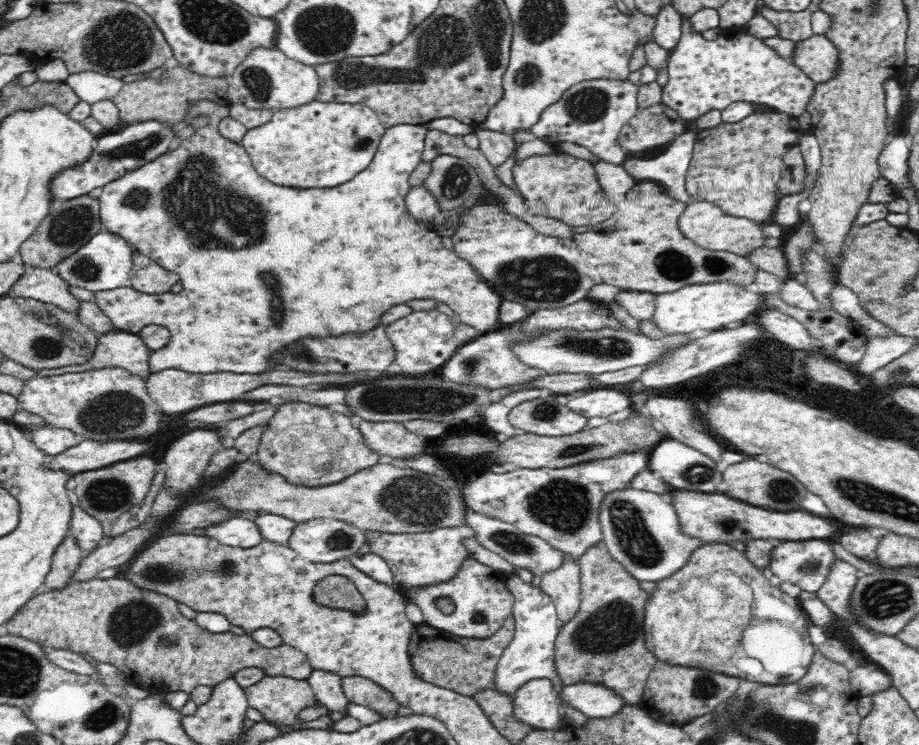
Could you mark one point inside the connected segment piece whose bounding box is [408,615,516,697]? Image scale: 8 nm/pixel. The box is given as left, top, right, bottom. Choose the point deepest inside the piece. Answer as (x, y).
(463, 665)

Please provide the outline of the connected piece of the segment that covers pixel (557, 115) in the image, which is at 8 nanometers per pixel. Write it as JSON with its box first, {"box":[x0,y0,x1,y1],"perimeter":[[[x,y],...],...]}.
{"box":[530,80,640,166],"perimeter":[[[629,80],[580,82],[564,93],[558,102],[546,107],[530,130],[536,138],[548,142],[549,145],[556,142],[578,144],[600,157],[602,161],[623,166],[631,156],[619,146],[618,136],[622,127],[630,118],[636,116],[640,109],[637,101],[638,90],[639,86]]]}

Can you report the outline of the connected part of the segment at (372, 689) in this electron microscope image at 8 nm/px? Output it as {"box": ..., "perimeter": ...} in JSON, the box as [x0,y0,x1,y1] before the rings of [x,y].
{"box":[340,677,404,718],"perimeter":[[[342,677],[342,684],[340,685],[342,685],[348,704],[368,706],[368,708],[380,714],[382,718],[396,717],[399,708],[404,707],[392,696],[392,693],[368,678]]]}

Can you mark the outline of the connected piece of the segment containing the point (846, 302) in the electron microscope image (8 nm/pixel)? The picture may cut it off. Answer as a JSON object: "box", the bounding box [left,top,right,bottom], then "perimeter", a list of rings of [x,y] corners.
{"box":[831,284,895,337],"perimeter":[[[839,284],[834,288],[834,292],[831,293],[833,296],[833,308],[840,314],[848,316],[853,319],[858,327],[863,328],[863,335],[868,337],[872,334],[879,334],[879,336],[895,336],[888,327],[884,327],[880,321],[876,321],[874,317],[871,317],[862,309],[856,294]]]}

